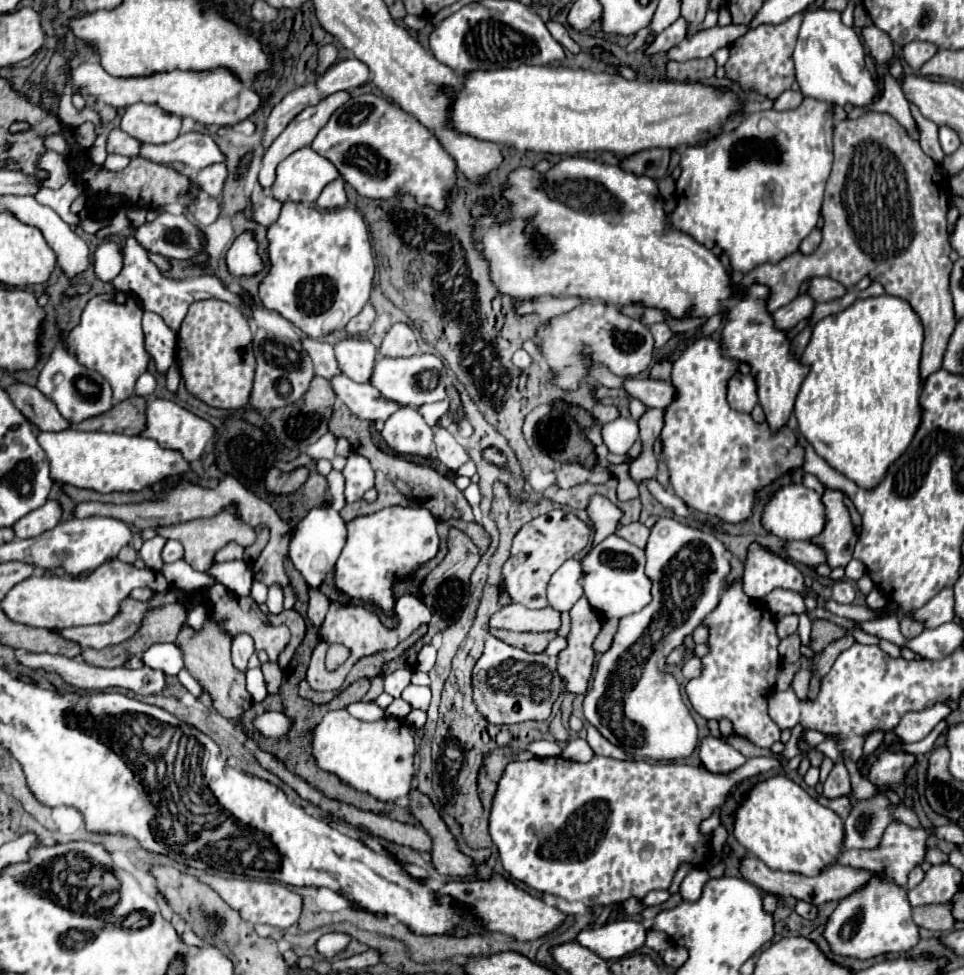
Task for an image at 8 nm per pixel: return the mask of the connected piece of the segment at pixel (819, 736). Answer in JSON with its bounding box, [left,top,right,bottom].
[804,729,838,747]

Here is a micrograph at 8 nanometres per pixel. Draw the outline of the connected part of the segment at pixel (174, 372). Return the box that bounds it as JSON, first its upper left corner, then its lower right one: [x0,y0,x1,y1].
[166,363,180,393]

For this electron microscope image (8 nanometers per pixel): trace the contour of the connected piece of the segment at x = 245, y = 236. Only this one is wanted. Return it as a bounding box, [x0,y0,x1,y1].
[226,231,266,277]

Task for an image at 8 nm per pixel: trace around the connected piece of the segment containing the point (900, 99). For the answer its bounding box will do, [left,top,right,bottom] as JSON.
[866,59,920,141]

